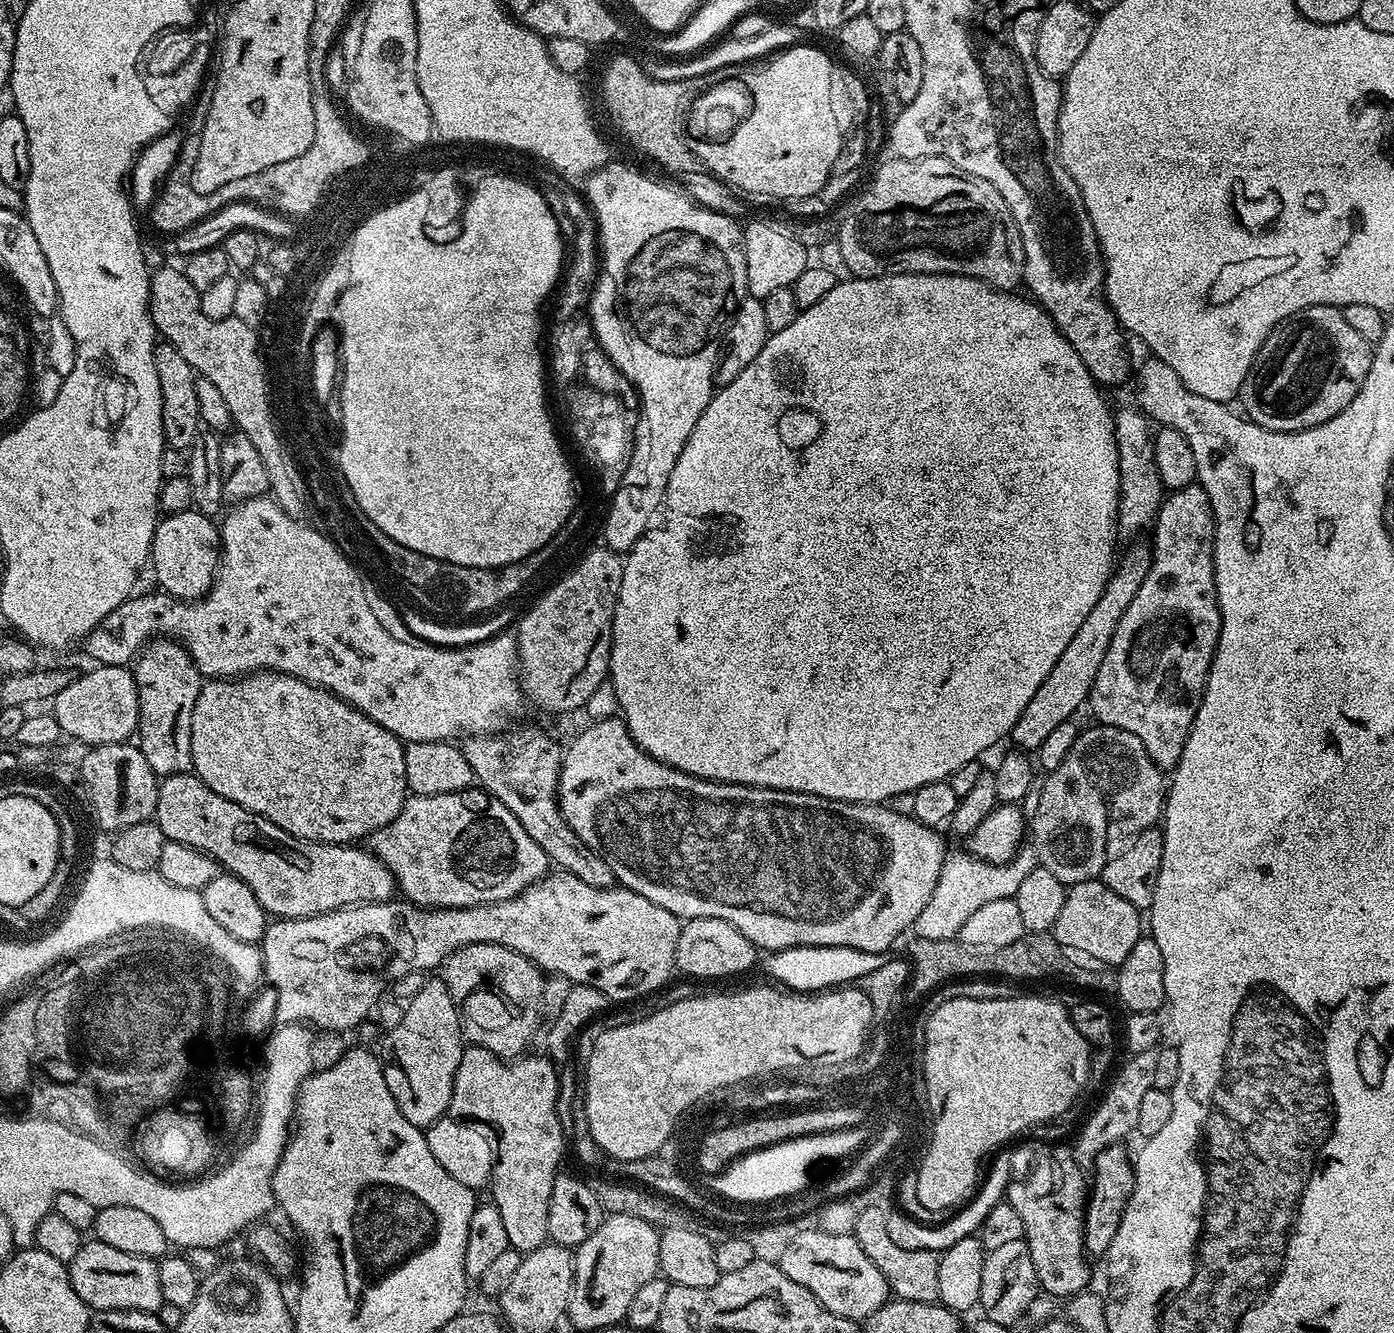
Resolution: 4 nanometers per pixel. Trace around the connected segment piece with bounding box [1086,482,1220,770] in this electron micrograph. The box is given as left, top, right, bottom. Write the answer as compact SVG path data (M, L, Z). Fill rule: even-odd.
M1198 482L1169 491L1167 495L1160 513L1157 511L1154 516L1156 533L1150 539L1152 565L1146 582L1142 582L1142 590L1134 594L1134 602L1126 606L1126 614L1122 614L1122 622L1118 622L1118 630L1114 630L1114 638L1106 650L1106 658L1102 658L1102 666L1098 666L1098 678L1094 678L1086 701L1101 725L1130 730L1130 734L1142 738L1146 754L1150 754L1161 770L1175 769L1182 758L1220 637L1220 607L1216 601L1212 553L1216 523L1208 495Z

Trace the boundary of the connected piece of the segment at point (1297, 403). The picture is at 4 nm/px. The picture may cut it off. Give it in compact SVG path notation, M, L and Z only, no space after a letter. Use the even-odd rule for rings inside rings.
M1331 304L1310 306L1295 312L1280 325L1274 340L1277 344L1272 357L1265 362L1260 373L1257 371L1245 378L1238 397L1239 403L1244 403L1243 415L1266 430L1301 432L1322 426L1322 422L1330 422L1330 418L1342 414L1342 410L1350 406L1372 365L1373 345L1354 331L1339 307Z

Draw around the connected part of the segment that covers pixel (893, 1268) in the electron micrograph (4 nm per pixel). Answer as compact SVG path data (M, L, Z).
M876 1206L865 1207L856 1213L856 1226L854 1235L858 1246L866 1250L866 1254L882 1270L882 1278L886 1278L889 1293L897 1300L906 1302L926 1302L935 1304L939 1301L938 1294L938 1262L939 1255L930 1249L905 1250L899 1247L886 1234L886 1215L879 1212Z

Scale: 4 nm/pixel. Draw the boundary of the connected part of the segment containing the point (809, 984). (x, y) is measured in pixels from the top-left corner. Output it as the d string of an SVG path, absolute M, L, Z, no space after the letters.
M792 947L771 953L767 957L766 970L783 987L808 994L855 983L860 977L885 966L893 957L891 951L868 952L852 947Z

